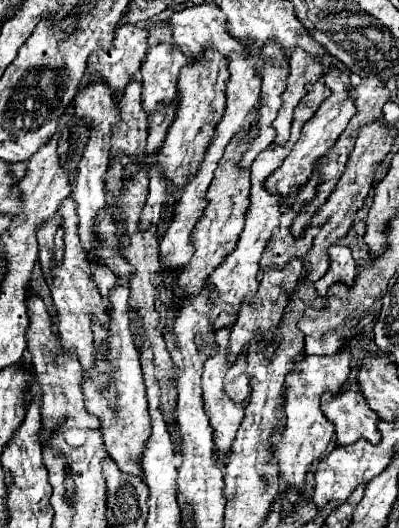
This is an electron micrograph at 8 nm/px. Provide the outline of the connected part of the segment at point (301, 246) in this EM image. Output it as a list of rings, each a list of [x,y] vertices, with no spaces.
[[[282,221],[278,225],[278,229],[272,233],[264,253],[262,253],[262,259],[260,259],[260,271],[268,269],[268,267],[276,267],[276,269],[284,269],[286,263],[292,259],[292,257],[298,257],[302,259],[302,255],[312,247],[312,239],[314,239],[314,231],[316,227],[320,227],[320,223],[308,223],[308,227],[298,235],[294,237],[288,229],[288,225]]]

